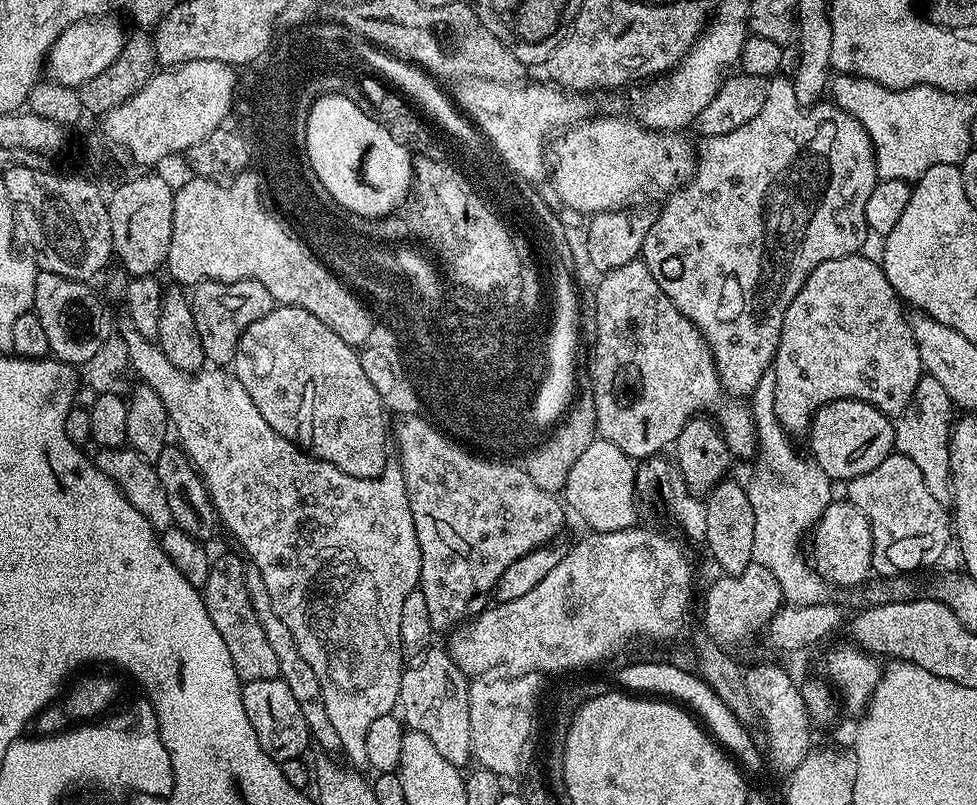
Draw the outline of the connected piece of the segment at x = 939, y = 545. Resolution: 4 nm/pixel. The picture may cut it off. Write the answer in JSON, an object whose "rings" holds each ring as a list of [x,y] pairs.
{"rings":[[[895,450],[883,460],[874,470],[866,474],[858,474],[858,478],[847,481],[846,499],[849,504],[858,506],[862,514],[870,522],[870,530],[874,538],[872,551],[872,566],[875,575],[900,576],[903,572],[916,572],[919,568],[928,568],[936,564],[944,556],[944,551],[954,540],[954,520],[949,509],[942,502],[936,501],[926,486],[926,478],[922,478],[918,466],[910,462],[902,453]]]}

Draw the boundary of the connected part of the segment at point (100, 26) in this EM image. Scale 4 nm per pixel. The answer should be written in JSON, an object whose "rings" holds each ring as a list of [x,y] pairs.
{"rings":[[[112,14],[91,16],[66,26],[66,30],[62,30],[62,34],[58,34],[58,42],[54,42],[54,46],[50,46],[48,51],[47,79],[54,81],[55,84],[79,90],[118,58],[125,39],[126,29],[124,30],[123,26],[112,17]]]}

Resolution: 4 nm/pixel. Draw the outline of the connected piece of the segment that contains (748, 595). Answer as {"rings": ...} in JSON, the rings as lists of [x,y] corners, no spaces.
{"rings":[[[752,563],[737,576],[721,575],[708,588],[704,596],[704,628],[703,631],[715,644],[732,646],[756,631],[767,629],[768,622],[785,603],[782,590],[778,586],[778,578],[766,570],[766,566]]]}

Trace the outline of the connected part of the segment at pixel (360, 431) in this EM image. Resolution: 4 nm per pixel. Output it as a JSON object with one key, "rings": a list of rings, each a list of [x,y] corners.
{"rings":[[[291,306],[273,307],[266,318],[258,318],[244,331],[230,368],[238,382],[246,386],[246,394],[254,398],[254,406],[258,406],[262,418],[311,456],[338,466],[338,470],[354,478],[374,478],[389,464],[390,424],[384,421],[386,409],[378,390],[374,390],[370,378],[366,378],[366,370],[362,370],[359,351],[342,342],[314,314]]]}

